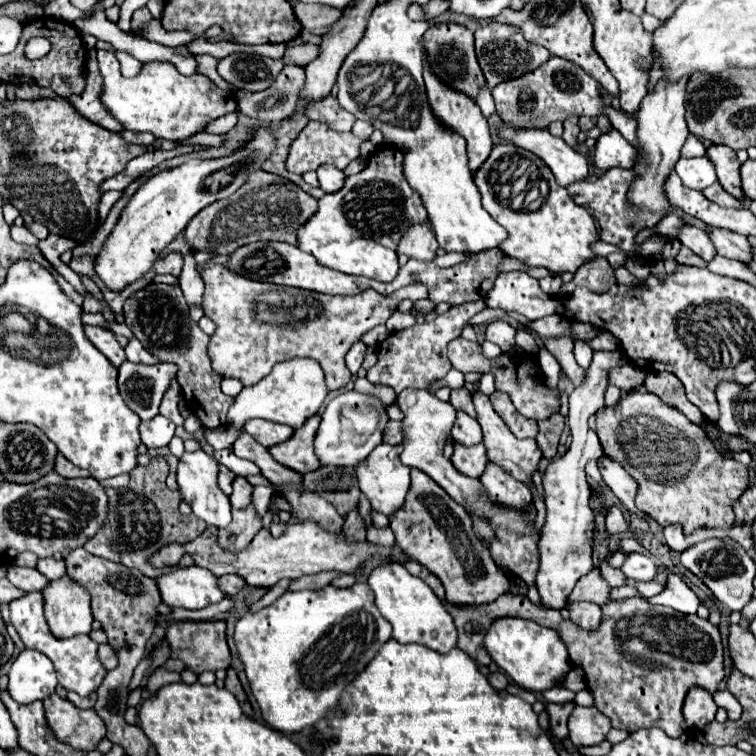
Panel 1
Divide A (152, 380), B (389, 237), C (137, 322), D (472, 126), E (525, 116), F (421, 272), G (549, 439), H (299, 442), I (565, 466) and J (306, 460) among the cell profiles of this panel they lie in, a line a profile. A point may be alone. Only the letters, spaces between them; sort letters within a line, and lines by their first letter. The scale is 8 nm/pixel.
A
B
C
D
E
F
G
H J
I

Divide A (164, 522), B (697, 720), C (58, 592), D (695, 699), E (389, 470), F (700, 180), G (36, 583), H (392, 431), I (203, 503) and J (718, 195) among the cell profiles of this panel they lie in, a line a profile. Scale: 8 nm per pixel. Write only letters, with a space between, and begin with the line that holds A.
A
B D
C
E
F
G
H
I
J

